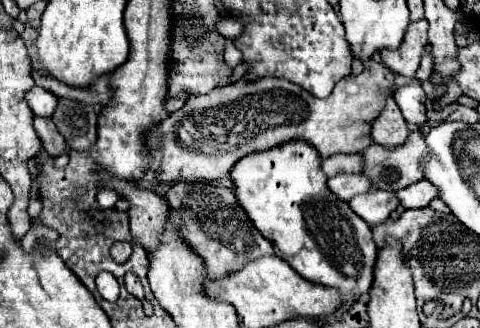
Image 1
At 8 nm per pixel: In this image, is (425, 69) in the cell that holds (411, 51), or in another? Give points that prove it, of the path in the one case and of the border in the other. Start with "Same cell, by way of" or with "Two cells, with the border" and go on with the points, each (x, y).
Two cells, with the border (416, 77), (415, 74), (419, 69), (420, 59), (422, 53), (424, 52), (424, 47), (428, 43)

